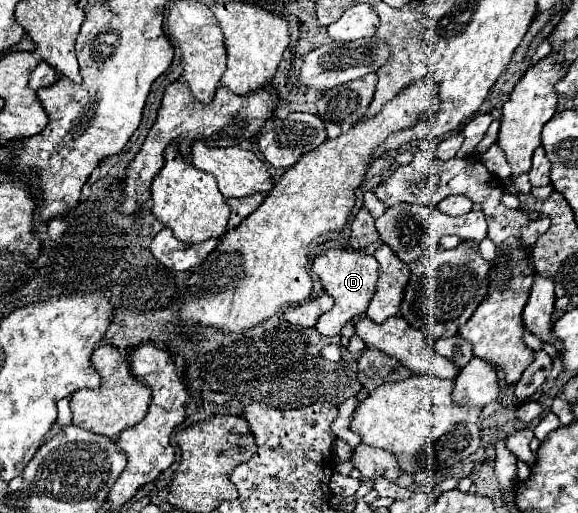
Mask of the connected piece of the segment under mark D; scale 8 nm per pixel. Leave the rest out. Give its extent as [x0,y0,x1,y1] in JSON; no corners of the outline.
[313,249,379,335]

